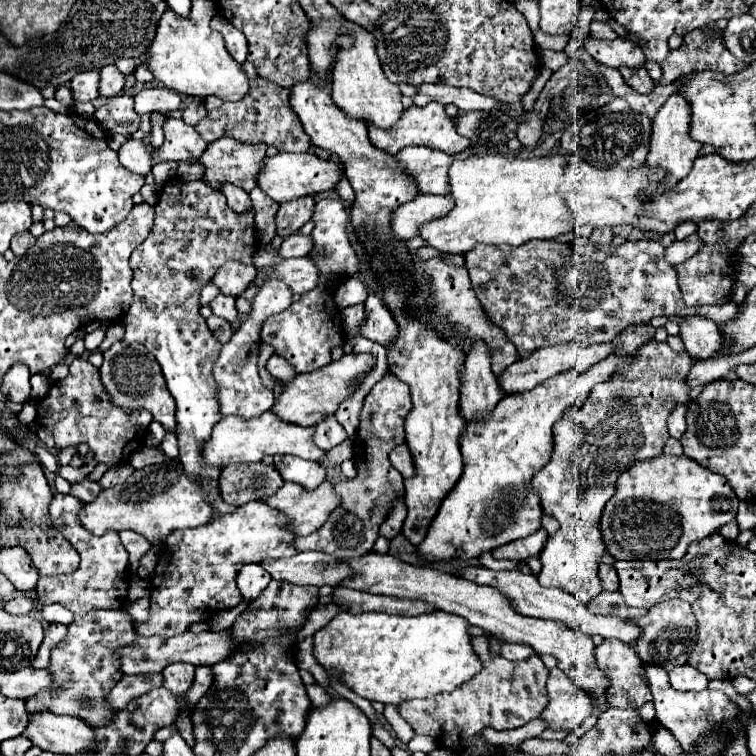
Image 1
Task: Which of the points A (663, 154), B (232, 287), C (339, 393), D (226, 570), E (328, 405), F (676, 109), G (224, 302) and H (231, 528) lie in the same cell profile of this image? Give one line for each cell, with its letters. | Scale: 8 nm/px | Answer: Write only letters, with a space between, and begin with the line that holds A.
A F
B
C E
D H
G

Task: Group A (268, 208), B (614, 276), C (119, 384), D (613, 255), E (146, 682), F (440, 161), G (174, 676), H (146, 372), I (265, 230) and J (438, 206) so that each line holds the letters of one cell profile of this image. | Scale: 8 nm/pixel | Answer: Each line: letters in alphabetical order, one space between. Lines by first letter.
A I
B D
C H
E
F
G
J

